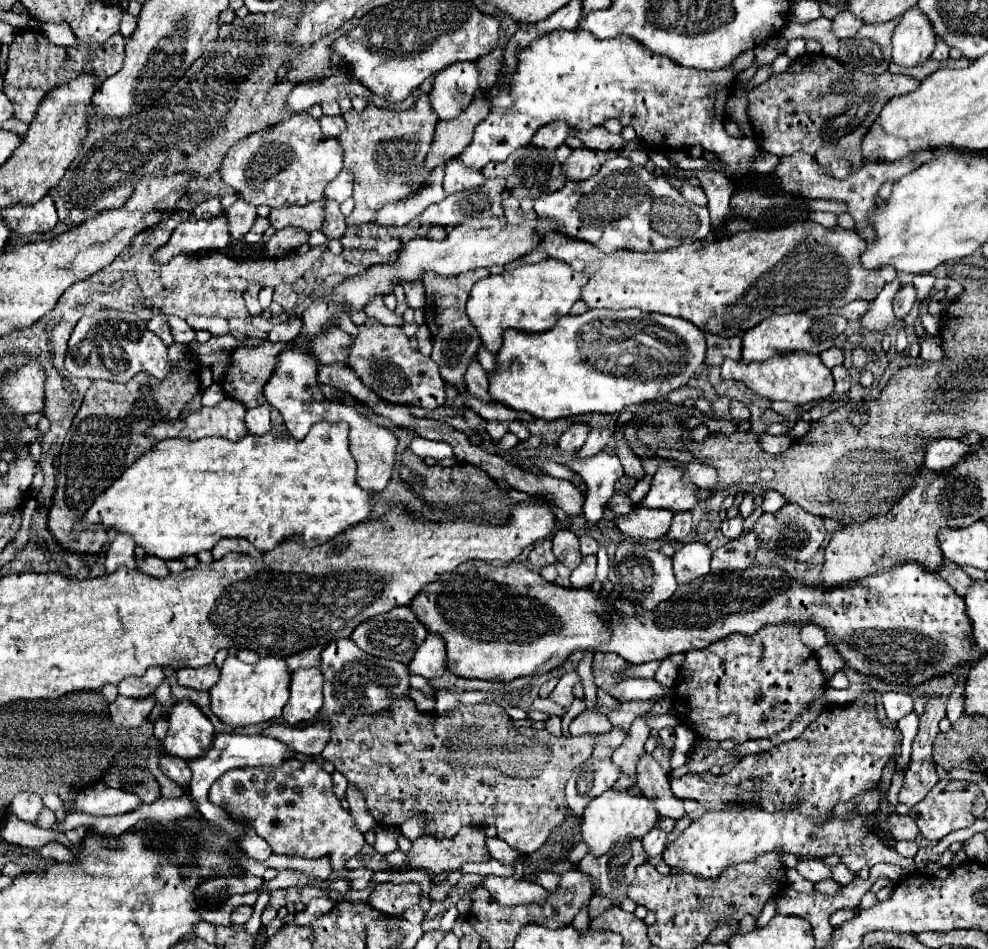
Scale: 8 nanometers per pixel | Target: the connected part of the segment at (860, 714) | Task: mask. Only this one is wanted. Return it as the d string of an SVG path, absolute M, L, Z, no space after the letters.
M862 692L854 702L842 704L842 706L830 706L826 708L806 730L800 738L782 742L780 746L770 748L768 752L760 754L748 754L744 756L728 774L682 774L678 778L672 778L672 792L676 798L690 798L702 802L708 810L712 808L724 808L728 802L762 802L760 806L766 806L766 810L788 810L792 802L800 802L800 810L804 814L816 818L816 822L822 822L822 818L834 808L836 802L848 802L852 796L858 796L860 792L872 788L880 776L882 768L890 760L890 756L896 750L896 744L902 740L902 734L898 728L884 726L876 718L876 692Z

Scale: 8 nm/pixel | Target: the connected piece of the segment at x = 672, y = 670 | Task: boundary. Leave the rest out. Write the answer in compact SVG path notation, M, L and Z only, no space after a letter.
M666 658L666 660L662 660L662 664L660 664L660 668L656 670L656 674L654 674L654 680L658 680L662 686L674 686L674 680L676 680L676 674L678 674L678 668L676 668L676 664L670 660L670 658Z

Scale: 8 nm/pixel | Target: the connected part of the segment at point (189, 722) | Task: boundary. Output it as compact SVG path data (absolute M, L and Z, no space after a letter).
M180 700L170 708L168 736L164 740L168 754L184 760L200 756L212 744L212 736L212 722L192 700Z

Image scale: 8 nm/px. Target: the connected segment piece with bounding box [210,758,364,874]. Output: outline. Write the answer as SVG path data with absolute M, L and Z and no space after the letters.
M296 758L284 760L278 766L262 766L262 768L240 768L228 770L228 774L220 776L220 782L212 786L210 800L228 810L234 816L246 818L258 836L262 836L274 850L274 854L284 856L300 856L300 858L322 858L328 856L332 860L334 872L342 874L344 862L356 854L360 854L364 846L364 836L358 832L352 816L340 806L338 798L334 802L332 792L332 778L328 772L322 770L316 762L300 762Z

